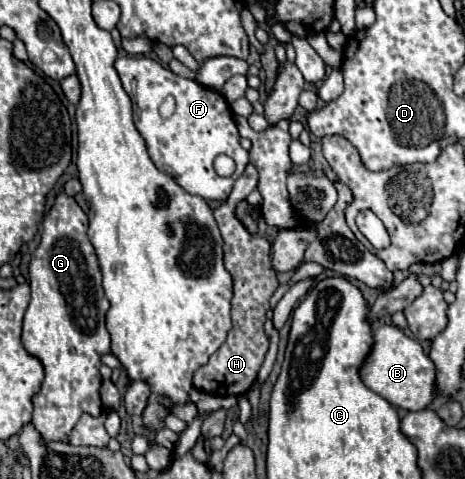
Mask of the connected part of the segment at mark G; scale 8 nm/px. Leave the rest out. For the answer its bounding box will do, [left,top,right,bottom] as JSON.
[23,193,111,443]

